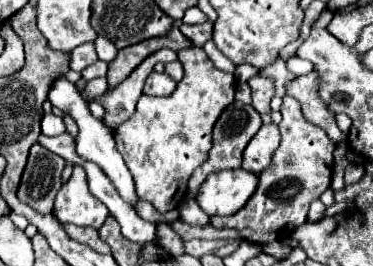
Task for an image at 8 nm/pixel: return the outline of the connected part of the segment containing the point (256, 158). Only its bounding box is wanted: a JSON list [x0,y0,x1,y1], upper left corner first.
[243,125,279,173]

